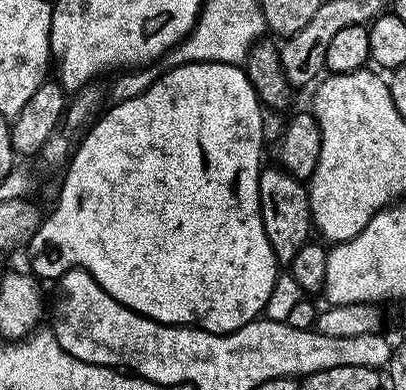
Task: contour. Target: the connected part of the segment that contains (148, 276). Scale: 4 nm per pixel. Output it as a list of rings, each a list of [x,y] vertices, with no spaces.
[[[184,64],[161,73],[143,94],[114,103],[112,107],[109,113],[106,111],[100,117],[101,121],[98,119],[80,137],[64,173],[66,176],[61,184],[61,193],[57,196],[57,209],[42,219],[40,228],[27,242],[27,248],[33,251],[29,256],[30,266],[28,265],[32,275],[41,282],[57,282],[69,268],[81,268],[84,272],[91,273],[95,282],[99,282],[99,286],[103,286],[103,290],[107,290],[107,294],[111,294],[111,298],[115,298],[123,306],[164,324],[192,326],[202,328],[205,332],[234,332],[258,319],[271,298],[271,290],[279,275],[279,265],[265,233],[259,202],[266,113],[244,67],[236,64]]]

